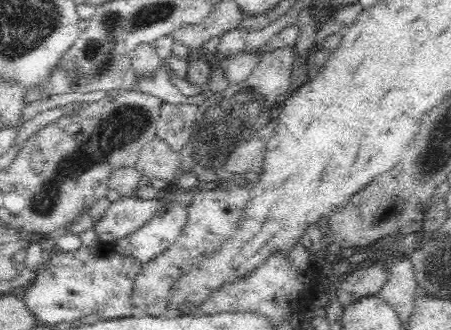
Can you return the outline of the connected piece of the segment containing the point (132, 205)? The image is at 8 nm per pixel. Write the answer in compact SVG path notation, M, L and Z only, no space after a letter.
M165 195L153 200L138 197L121 197L113 202L102 218L94 225L98 242L114 242L117 238L129 236L147 224L165 202Z

